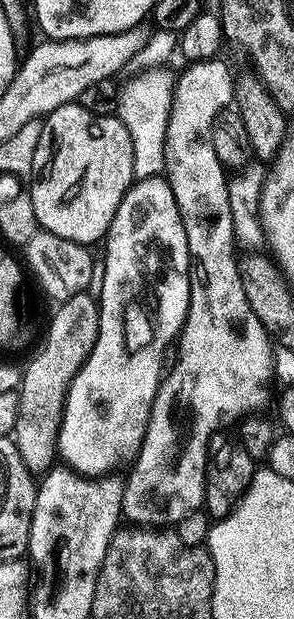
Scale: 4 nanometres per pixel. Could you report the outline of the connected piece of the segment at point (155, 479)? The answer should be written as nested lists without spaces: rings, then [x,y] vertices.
[[[215,57],[183,66],[182,75],[180,71],[174,84],[170,116],[166,122],[164,177],[176,197],[180,217],[184,221],[184,233],[188,237],[192,260],[190,300],[186,323],[176,340],[178,364],[171,371],[169,368],[162,384],[158,386],[142,447],[129,468],[130,476],[124,479],[121,516],[125,522],[155,523],[158,529],[173,528],[182,518],[203,506],[206,446],[210,438],[215,431],[223,430],[224,425],[230,425],[226,423],[233,419],[234,423],[241,420],[245,413],[262,409],[260,407],[266,403],[266,390],[274,379],[275,348],[264,325],[260,325],[256,313],[252,313],[248,297],[244,297],[244,285],[238,272],[240,259],[236,254],[232,233],[228,172],[220,157],[216,157],[216,149],[212,149],[214,123],[223,110],[231,106],[236,95],[235,80],[230,80],[230,71],[220,60]]]

